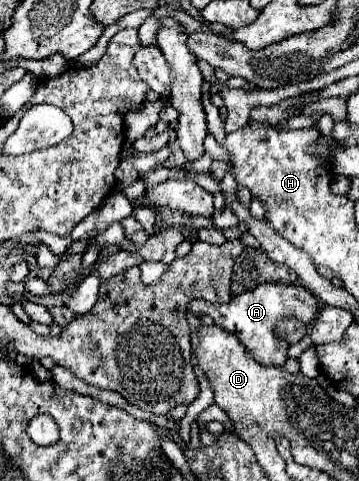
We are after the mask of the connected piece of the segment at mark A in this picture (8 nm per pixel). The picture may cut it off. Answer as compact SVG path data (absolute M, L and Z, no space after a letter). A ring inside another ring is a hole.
M262 283L254 287L252 291L246 291L242 295L232 297L228 305L222 303L208 303L204 299L192 299L188 303L188 309L194 311L194 315L210 315L216 325L222 329L238 335L240 343L246 347L248 355L263 365L284 365L288 359L288 341L276 335L276 323L278 319L300 319L300 323L310 323L318 313L318 301L316 297L298 285L276 285L276 283Z

